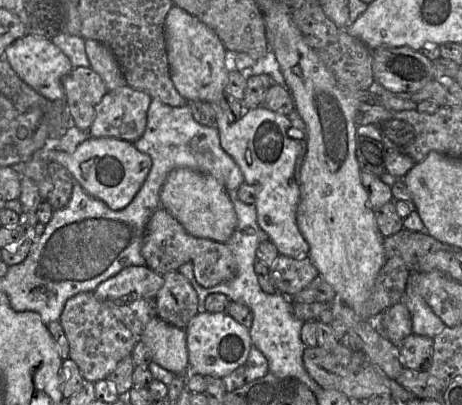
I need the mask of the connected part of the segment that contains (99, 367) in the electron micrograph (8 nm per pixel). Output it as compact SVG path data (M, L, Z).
M81 292L69 298L59 321L69 343L68 358L77 364L85 381L94 383L105 379L122 359L132 353L138 341L132 332L96 299L94 292Z

